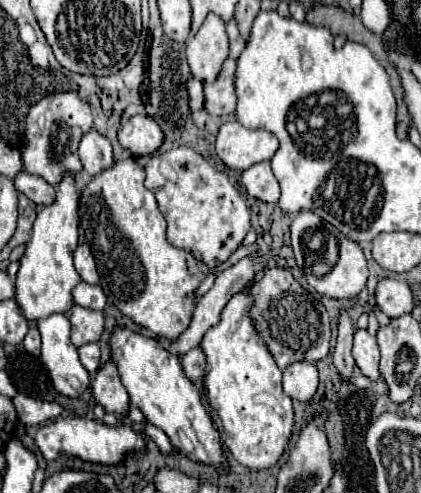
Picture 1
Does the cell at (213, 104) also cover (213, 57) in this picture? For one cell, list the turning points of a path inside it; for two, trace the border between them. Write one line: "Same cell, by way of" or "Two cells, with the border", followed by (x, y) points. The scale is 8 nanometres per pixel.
Two cells, with the border (202, 81), (213, 82), (218, 77), (219, 71), (222, 69), (223, 63), (229, 57)

